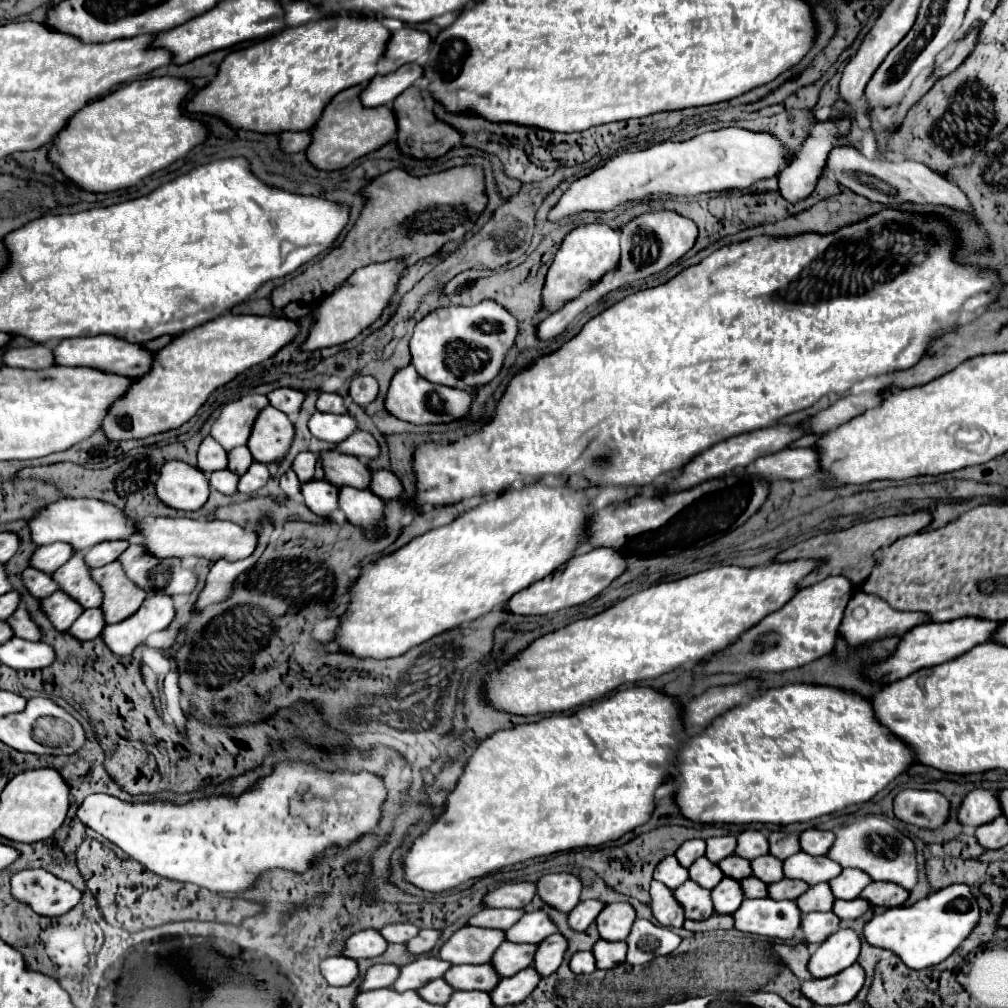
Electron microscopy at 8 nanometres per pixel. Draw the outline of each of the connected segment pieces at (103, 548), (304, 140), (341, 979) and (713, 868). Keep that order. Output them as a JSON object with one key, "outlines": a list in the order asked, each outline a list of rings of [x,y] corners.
{"outlines":[[[[114,540],[114,542],[100,542],[92,550],[86,552],[86,562],[90,568],[100,568],[114,562],[126,548],[130,546],[128,540]]],[[[312,128],[304,130],[304,132],[284,132],[284,136],[282,136],[282,148],[286,152],[304,150],[312,142],[310,138],[312,138]]],[[[346,956],[322,960],[320,970],[330,986],[350,986],[360,976],[358,962],[352,958],[346,958]]],[[[700,856],[700,858],[688,868],[688,874],[690,874],[690,878],[692,878],[694,882],[698,882],[700,886],[704,886],[704,888],[708,888],[708,890],[712,890],[712,888],[724,878],[724,874],[722,874],[722,870],[718,868],[718,864],[710,862],[706,856]]]]}

